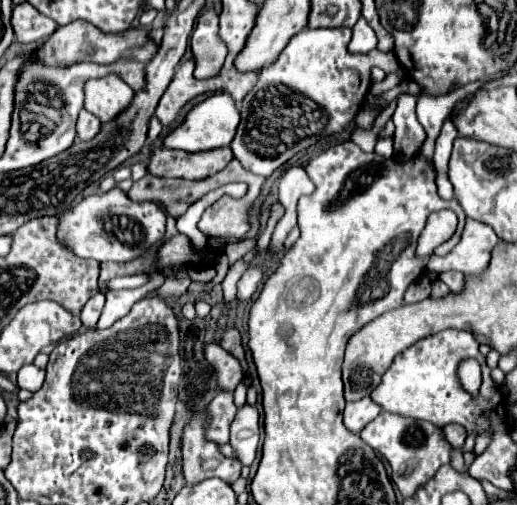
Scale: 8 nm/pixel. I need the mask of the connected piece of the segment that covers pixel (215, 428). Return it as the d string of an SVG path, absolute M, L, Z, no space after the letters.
M222 392L218 394L212 402L210 402L210 420L206 420L206 438L208 442L218 442L218 444L226 444L228 436L230 436L230 424L236 416L236 406L232 400L232 394Z

